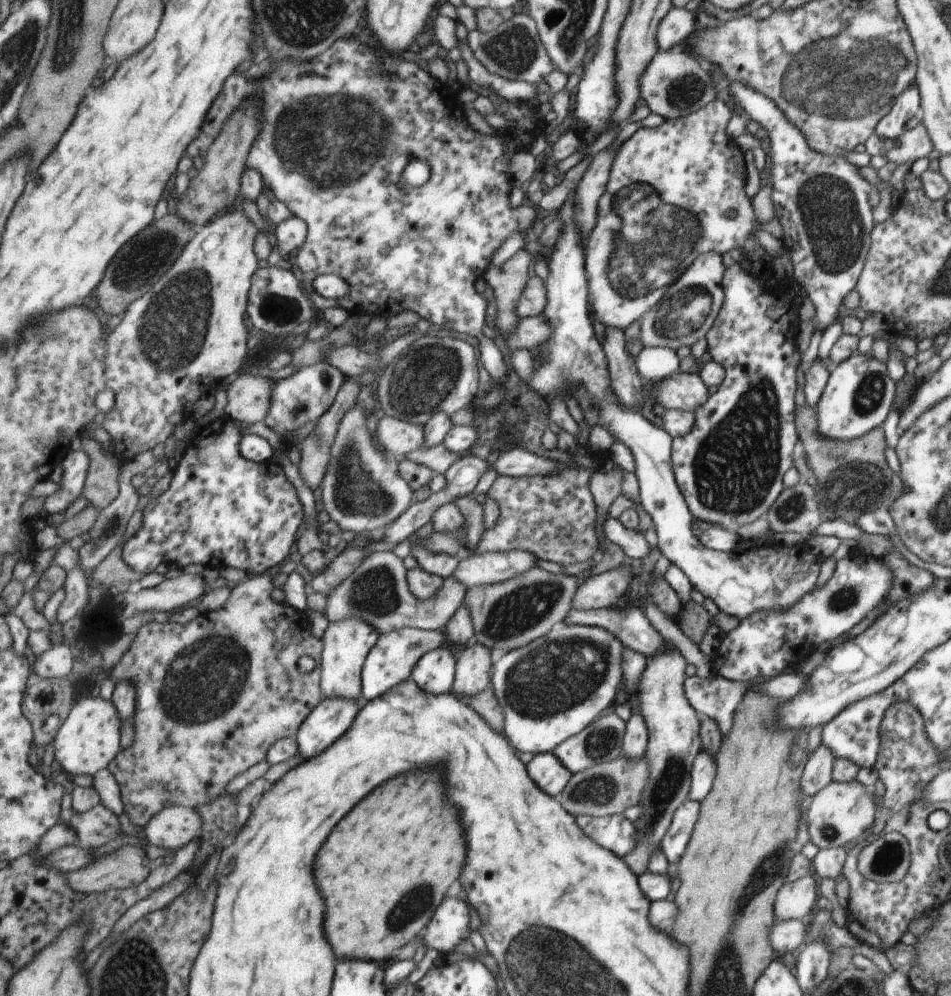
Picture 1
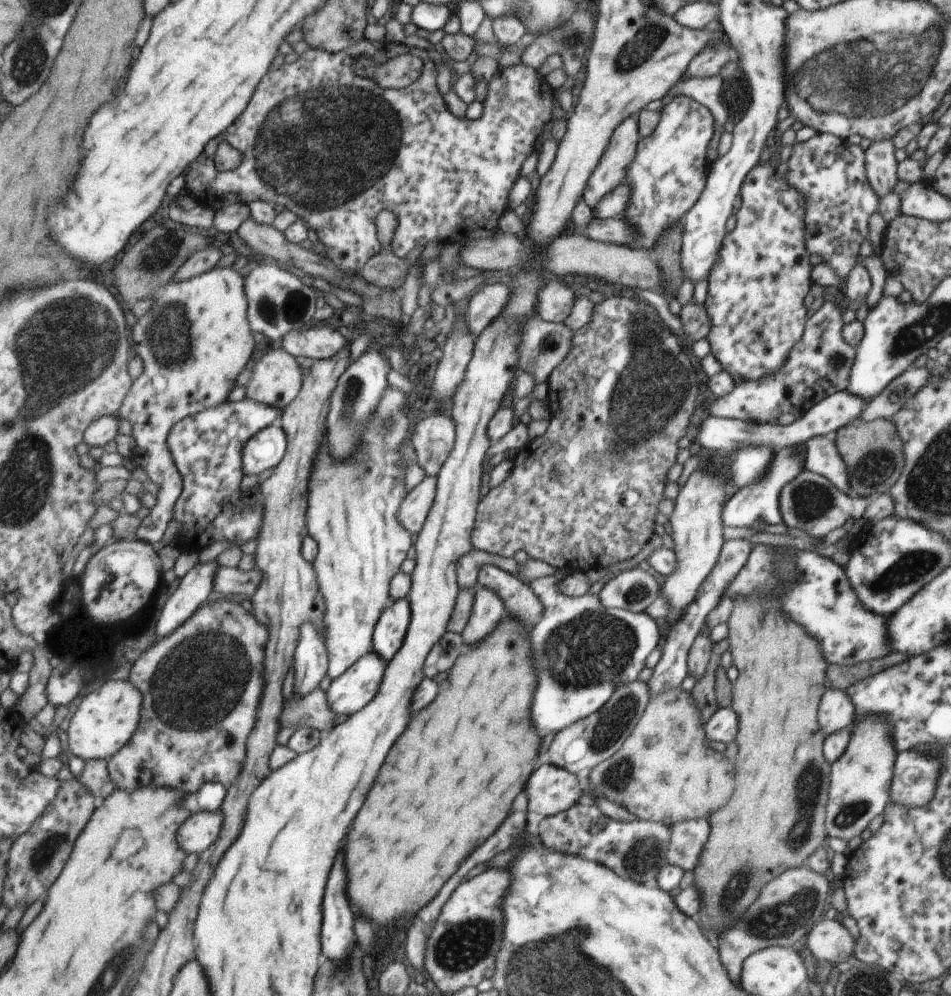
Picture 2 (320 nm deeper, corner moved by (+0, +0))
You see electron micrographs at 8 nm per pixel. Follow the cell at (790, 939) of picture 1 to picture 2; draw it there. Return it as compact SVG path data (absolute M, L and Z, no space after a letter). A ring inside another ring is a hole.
M825 919L815 924L813 930L805 937L805 946L819 961L832 964L845 962L852 956L854 940L849 930L837 920Z

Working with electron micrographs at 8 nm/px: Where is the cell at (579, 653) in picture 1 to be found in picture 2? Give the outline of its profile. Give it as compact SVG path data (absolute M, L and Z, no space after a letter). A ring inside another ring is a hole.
M554 572L527 584L542 608L541 620L529 632L537 672L537 692L533 694L531 722L541 738L549 732L561 731L577 719L599 710L617 687L637 678L637 674L643 670L647 654L659 642L659 628L651 618L647 618L647 614L605 608L597 593L572 597L559 591L558 583L566 576L565 572Z

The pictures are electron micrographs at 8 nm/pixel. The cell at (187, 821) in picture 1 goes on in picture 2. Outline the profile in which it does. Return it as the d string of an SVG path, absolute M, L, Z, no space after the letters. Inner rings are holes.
M197 810L191 818L183 824L179 832L179 844L185 852L203 854L219 838L224 828L224 810Z

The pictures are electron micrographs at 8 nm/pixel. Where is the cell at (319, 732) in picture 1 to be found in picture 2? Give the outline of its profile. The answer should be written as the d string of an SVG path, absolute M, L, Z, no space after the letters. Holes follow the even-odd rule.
M375 651L368 652L344 675L331 681L327 690L328 701L340 720L355 715L372 702L383 682L385 670L386 662Z

